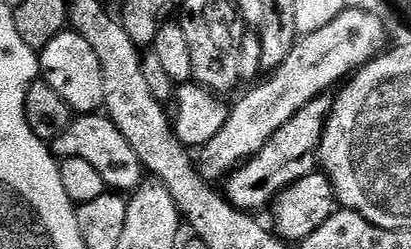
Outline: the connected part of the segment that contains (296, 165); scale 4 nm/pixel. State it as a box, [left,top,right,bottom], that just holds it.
[222,95,333,211]

